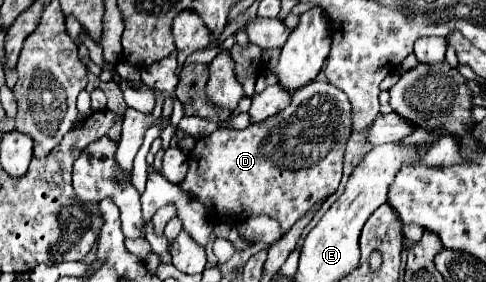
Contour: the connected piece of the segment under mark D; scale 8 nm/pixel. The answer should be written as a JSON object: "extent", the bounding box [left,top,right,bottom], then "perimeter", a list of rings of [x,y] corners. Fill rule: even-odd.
{"extent":[178,82,350,234],"perimeter":[[[310,82],[302,88],[298,88],[294,94],[292,94],[292,104],[284,110],[280,110],[276,116],[270,116],[266,118],[264,122],[258,122],[258,124],[250,124],[246,130],[234,130],[234,128],[218,128],[216,132],[212,132],[210,136],[204,136],[196,142],[194,150],[188,154],[188,174],[186,178],[178,184],[180,192],[188,194],[190,198],[198,200],[206,210],[208,214],[216,220],[216,222],[224,222],[224,224],[238,224],[246,218],[256,218],[256,216],[270,216],[272,220],[276,220],[282,228],[282,232],[286,234],[314,204],[322,204],[328,196],[332,196],[340,184],[340,178],[342,178],[342,158],[344,158],[344,150],[346,150],[346,142],[350,138],[350,102],[346,98],[346,94],[342,90],[338,90],[336,86],[328,84],[328,82]]]}

